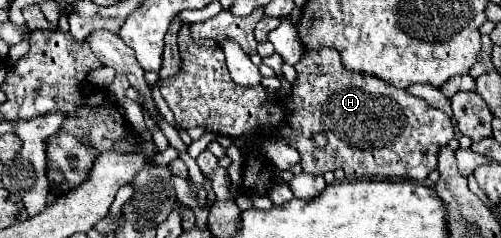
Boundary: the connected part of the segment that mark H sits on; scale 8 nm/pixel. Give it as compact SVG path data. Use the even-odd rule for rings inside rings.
M181 24L177 44L183 56L183 70L171 80L159 80L161 94L173 110L177 124L181 124L185 130L201 126L213 132L215 136L245 140L245 162L241 168L241 184L237 186L237 190L245 196L267 196L273 186L273 176L277 168L263 154L263 138L285 140L301 154L303 172L313 176L323 176L325 172L343 168L347 180L407 178L425 182L427 176L437 168L439 146L447 144L455 136L453 122L443 110L435 110L425 100L419 100L399 88L391 88L389 84L383 84L383 80L375 80L375 76L359 76L357 72L347 72L335 48L319 48L317 52L305 50L301 60L295 64L297 80L291 86L291 94L287 98L277 100L271 98L267 88L263 88L261 84L251 88L239 88L239 84L235 84L227 72L221 46L215 44L215 40L191 40L191 24ZM315 134L327 136L327 144L323 148L315 146Z

